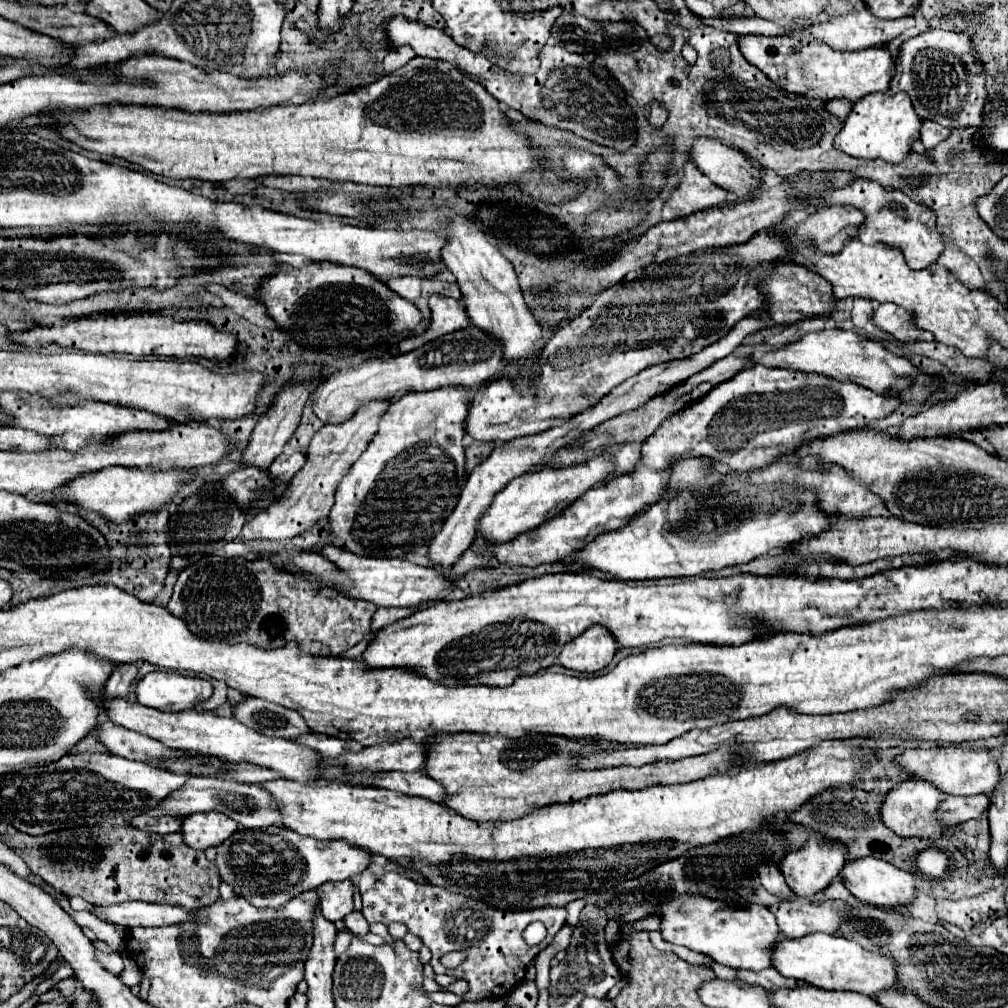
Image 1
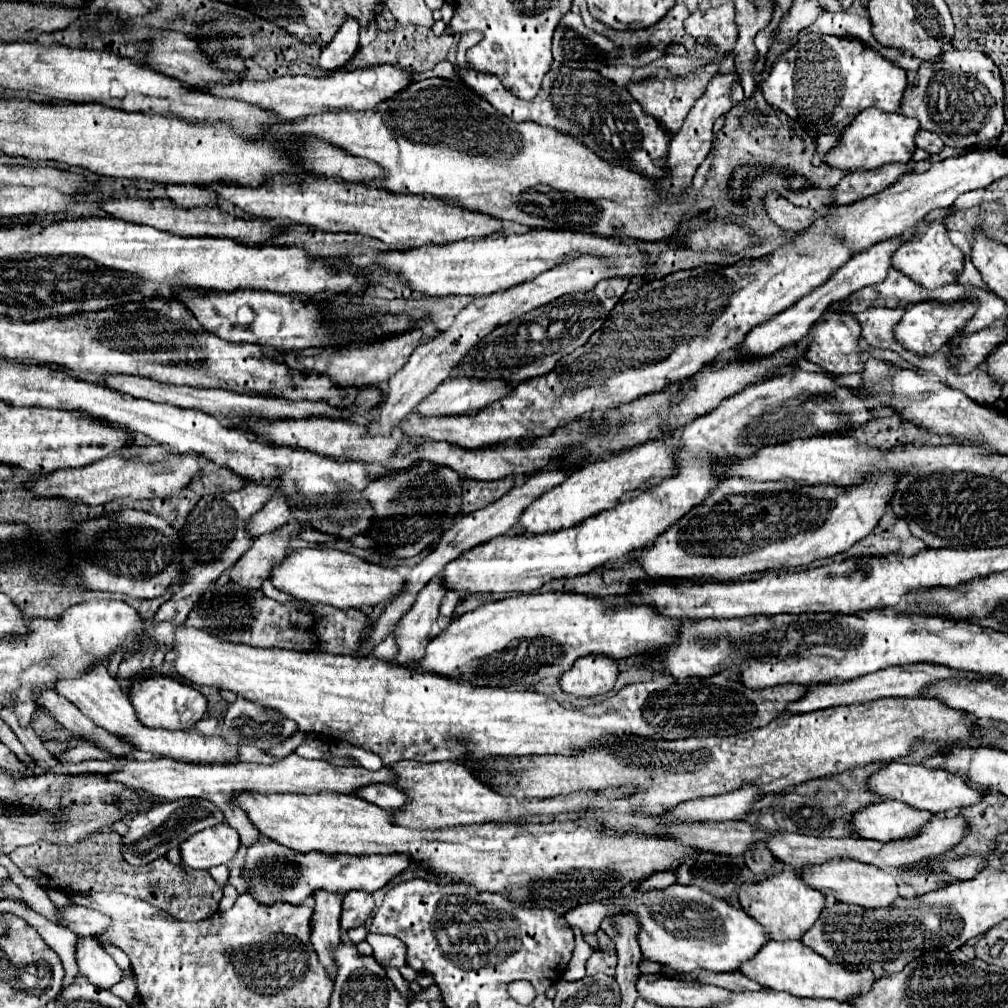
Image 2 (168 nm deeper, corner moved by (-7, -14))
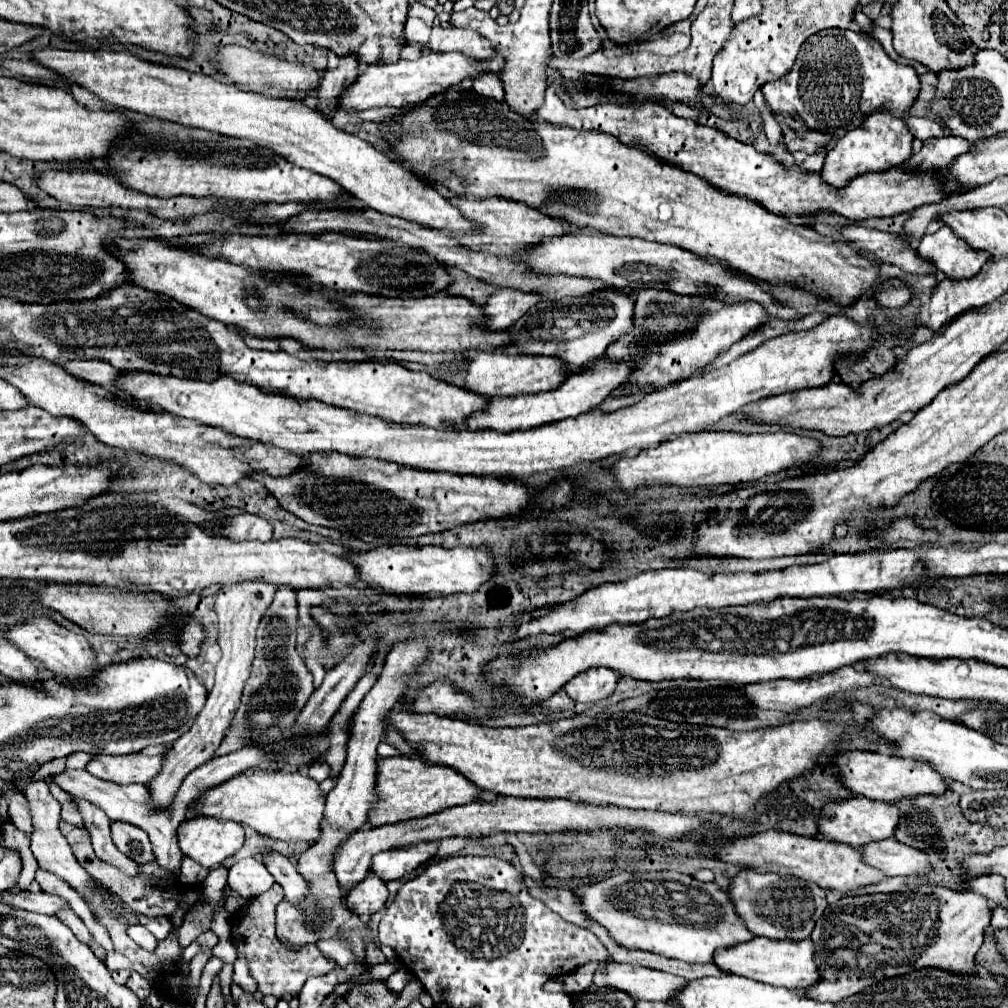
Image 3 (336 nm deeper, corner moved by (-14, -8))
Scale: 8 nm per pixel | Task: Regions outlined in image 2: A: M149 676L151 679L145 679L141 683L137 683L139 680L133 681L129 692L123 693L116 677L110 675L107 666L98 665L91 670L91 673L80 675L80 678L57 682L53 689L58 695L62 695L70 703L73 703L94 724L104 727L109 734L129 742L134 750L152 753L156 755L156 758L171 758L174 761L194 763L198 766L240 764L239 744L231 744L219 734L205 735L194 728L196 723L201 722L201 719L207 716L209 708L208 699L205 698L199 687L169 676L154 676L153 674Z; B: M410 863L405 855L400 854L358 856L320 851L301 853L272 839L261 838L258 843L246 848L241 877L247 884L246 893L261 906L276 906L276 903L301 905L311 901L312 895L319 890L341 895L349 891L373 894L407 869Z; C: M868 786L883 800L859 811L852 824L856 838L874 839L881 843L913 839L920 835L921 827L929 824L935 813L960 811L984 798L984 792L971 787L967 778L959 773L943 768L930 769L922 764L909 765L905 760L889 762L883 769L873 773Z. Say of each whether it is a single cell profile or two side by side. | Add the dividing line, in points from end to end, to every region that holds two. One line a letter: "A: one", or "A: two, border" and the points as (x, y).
A: two, border (128, 693), (128, 698), (136, 716), (146, 726), (167, 729), (193, 728)
B: one
C: two, border (883, 799), (901, 800), (910, 806), (928, 810), (933, 814)

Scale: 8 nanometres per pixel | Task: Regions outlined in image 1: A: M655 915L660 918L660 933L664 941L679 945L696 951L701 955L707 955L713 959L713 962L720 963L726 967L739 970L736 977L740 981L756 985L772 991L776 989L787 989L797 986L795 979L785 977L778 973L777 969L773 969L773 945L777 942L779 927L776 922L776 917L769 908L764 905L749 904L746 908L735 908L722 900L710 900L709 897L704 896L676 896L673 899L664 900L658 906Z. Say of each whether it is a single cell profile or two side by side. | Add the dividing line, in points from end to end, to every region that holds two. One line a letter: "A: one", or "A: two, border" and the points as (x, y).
A: two, border (770, 967), (756, 971), (739, 970)

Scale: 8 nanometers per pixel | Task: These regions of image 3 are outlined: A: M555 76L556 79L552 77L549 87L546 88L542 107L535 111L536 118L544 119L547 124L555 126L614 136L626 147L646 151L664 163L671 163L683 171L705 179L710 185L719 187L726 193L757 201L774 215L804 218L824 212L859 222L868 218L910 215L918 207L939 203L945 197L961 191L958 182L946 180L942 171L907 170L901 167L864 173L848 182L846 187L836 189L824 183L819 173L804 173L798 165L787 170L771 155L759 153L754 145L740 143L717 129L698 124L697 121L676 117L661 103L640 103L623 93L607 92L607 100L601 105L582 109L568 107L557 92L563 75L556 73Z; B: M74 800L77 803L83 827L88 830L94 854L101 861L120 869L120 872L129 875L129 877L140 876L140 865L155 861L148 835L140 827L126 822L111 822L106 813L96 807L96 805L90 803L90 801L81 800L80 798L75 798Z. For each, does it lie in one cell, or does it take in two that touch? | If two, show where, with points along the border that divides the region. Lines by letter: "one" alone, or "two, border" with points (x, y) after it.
A: one
B: two, border (111, 822), (110, 835), (112, 843), (139, 865)

